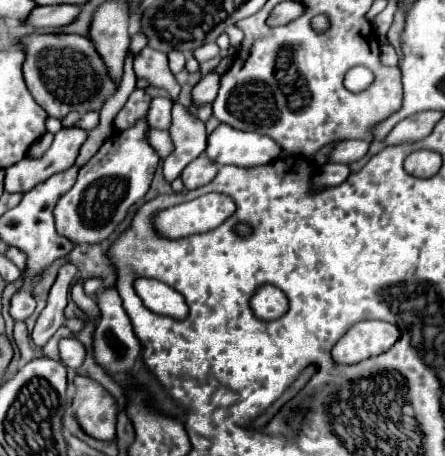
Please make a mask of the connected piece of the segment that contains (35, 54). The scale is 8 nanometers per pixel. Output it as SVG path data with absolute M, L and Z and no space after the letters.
M30 34L24 38L24 80L34 100L54 118L62 120L72 110L80 114L100 110L116 92L116 82L96 52L90 38L80 34Z

